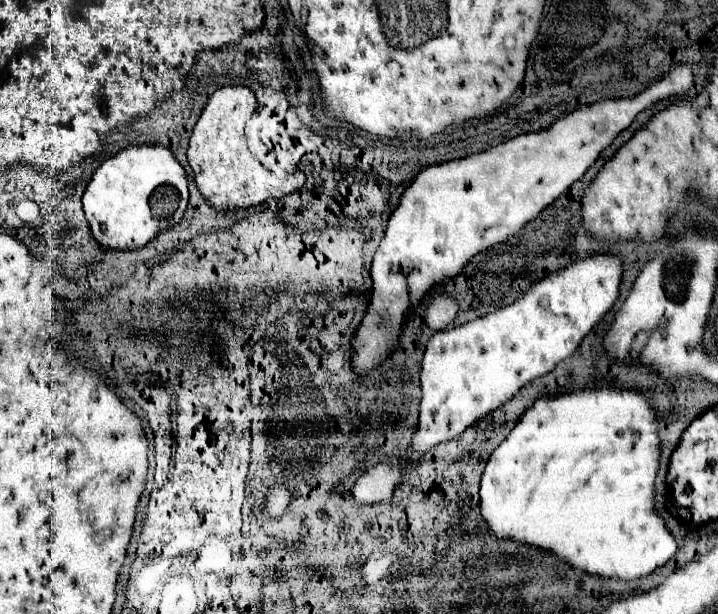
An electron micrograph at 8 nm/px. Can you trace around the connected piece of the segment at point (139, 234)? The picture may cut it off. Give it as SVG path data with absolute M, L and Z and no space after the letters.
M140 144L102 162L86 186L82 204L98 246L116 252L136 250L182 220L188 204L188 180L170 148Z

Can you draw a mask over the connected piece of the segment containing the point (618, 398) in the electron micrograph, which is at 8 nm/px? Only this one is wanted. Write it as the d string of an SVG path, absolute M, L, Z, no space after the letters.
M610 384L596 390L574 390L558 396L542 396L534 402L534 406L524 412L524 416L516 422L508 438L492 452L480 482L480 514L488 526L488 532L498 540L516 540L520 544L542 548L552 552L560 560L564 560L574 570L582 570L586 574L602 576L602 578L618 578L618 580L636 580L652 574L656 568L664 566L676 554L676 540L666 530L664 520L654 510L654 480L658 472L660 458L660 440L658 440L658 422L656 414L646 400L646 396L638 390L620 390Z

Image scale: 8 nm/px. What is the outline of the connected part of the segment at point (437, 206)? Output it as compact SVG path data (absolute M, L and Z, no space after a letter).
M682 64L634 98L604 100L592 106L582 106L570 112L568 116L556 120L548 130L522 134L486 152L424 168L402 194L398 208L392 212L388 220L386 236L374 254L372 262L374 288L370 306L350 344L352 350L350 360L356 376L366 376L370 370L378 368L382 360L386 360L392 354L392 350L398 348L398 336L402 330L400 326L404 324L404 316L410 308L416 308L420 304L426 292L430 292L436 284L458 276L476 254L516 236L566 188L570 188L576 180L580 180L586 174L586 170L598 160L602 150L608 148L614 142L614 138L622 130L626 130L642 110L650 108L652 104L664 98L684 96L690 90L690 86L692 86L692 68Z

